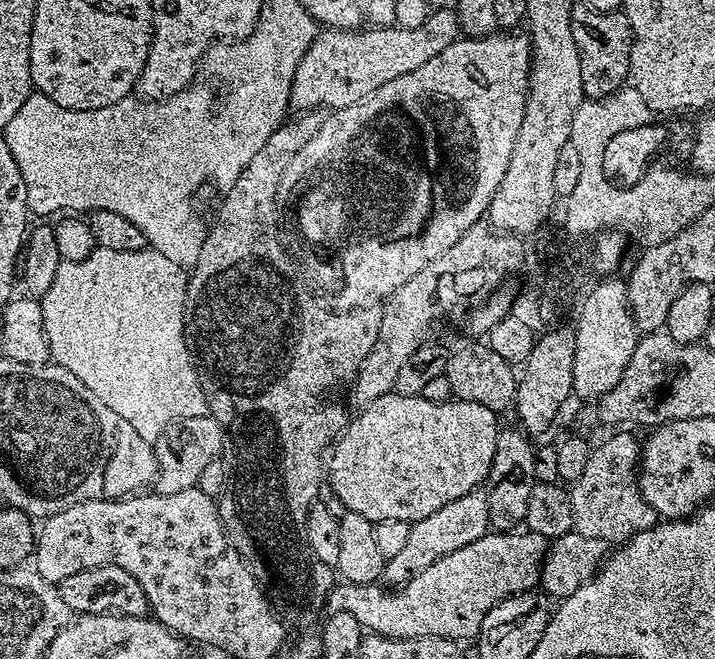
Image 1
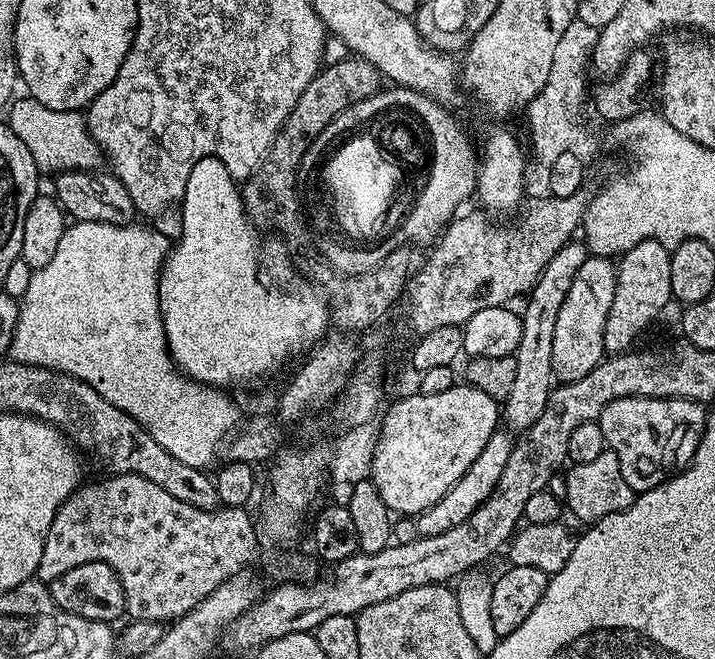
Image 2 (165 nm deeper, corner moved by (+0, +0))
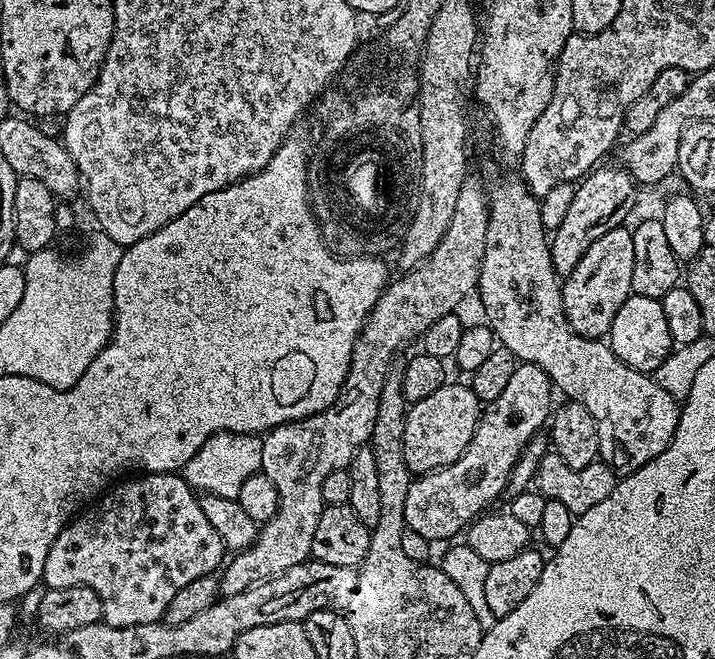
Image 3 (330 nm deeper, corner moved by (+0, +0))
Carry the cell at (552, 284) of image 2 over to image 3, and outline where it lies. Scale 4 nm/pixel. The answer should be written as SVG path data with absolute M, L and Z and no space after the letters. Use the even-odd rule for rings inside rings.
M623 166L604 167L593 168L575 185L576 193L570 204L570 210L567 210L562 224L551 233L550 258L557 276L561 278L572 273L574 266L578 266L582 254L586 254L586 250L590 250L590 246L594 246L594 242L598 242L602 234L621 227L636 204L638 185L631 172Z

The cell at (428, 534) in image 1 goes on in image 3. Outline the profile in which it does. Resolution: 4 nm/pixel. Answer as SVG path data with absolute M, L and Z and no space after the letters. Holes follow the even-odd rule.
M517 363L510 382L498 398L487 401L476 423L470 446L454 462L445 468L417 475L406 493L406 518L404 527L422 534L433 542L448 540L465 531L468 525L489 509L494 500L509 487L512 471L524 446L532 441L540 428L549 423L553 411L554 385L537 364Z

